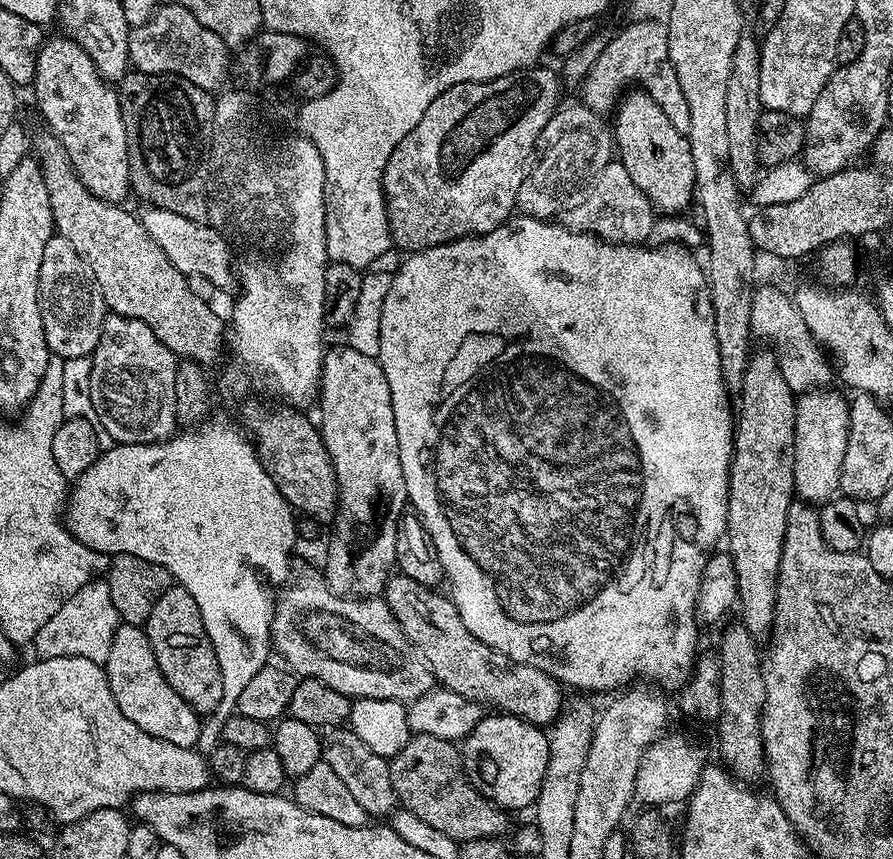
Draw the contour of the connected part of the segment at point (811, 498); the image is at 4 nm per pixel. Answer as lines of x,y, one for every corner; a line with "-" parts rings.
836,392
799,393
794,436
795,495
813,506
823,505
840,492
842,458
846,458
848,441
848,405
849,401

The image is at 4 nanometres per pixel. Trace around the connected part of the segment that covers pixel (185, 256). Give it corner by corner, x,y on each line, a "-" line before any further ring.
151,206
143,209
144,213
139,213
140,225
150,234
150,238
170,258
173,266
179,270
183,276
195,278
202,276
216,284
224,284
234,278
234,256
228,250
228,244
224,241
224,236
216,228
211,228
208,222
182,218
182,214
174,214
170,210
162,210

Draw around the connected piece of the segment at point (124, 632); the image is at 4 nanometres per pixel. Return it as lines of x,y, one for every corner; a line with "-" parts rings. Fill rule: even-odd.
121,623
112,639
108,660
103,664
108,676
111,699
116,701
122,714
132,723
146,724
154,712
167,712
170,707
170,689
155,658
153,641
143,627

